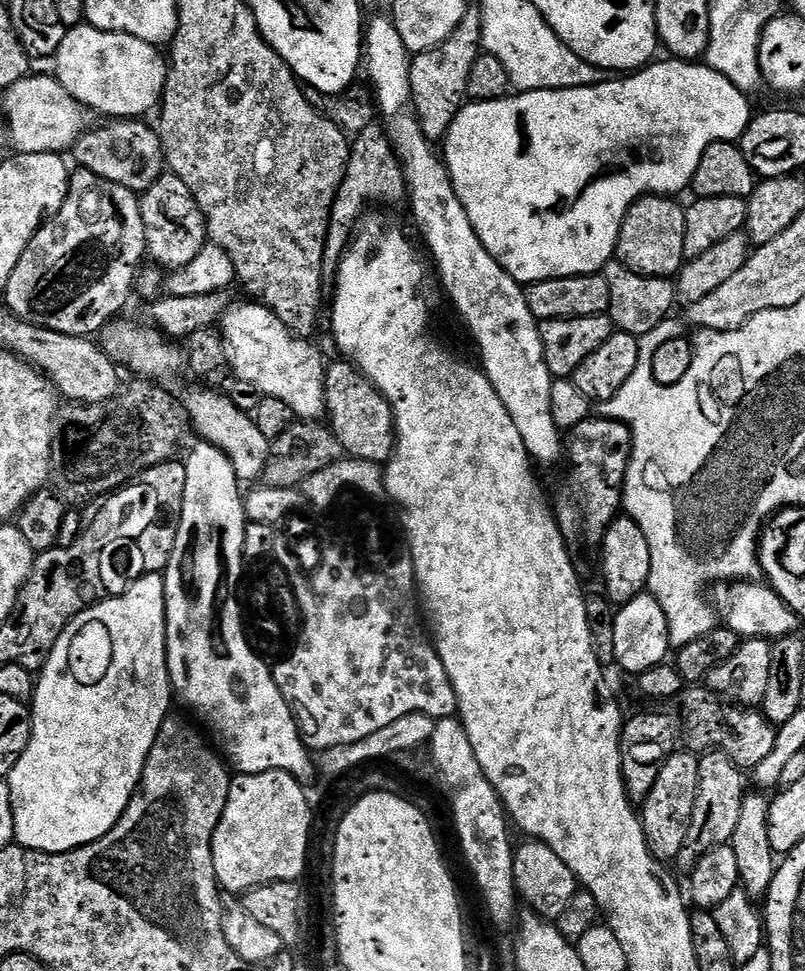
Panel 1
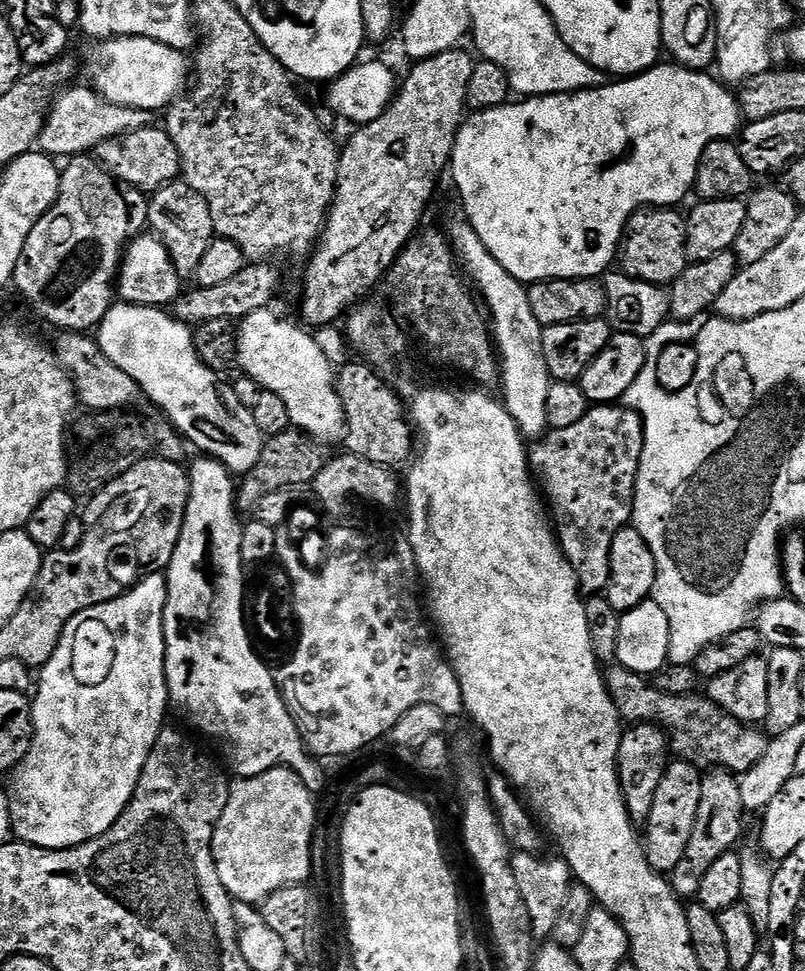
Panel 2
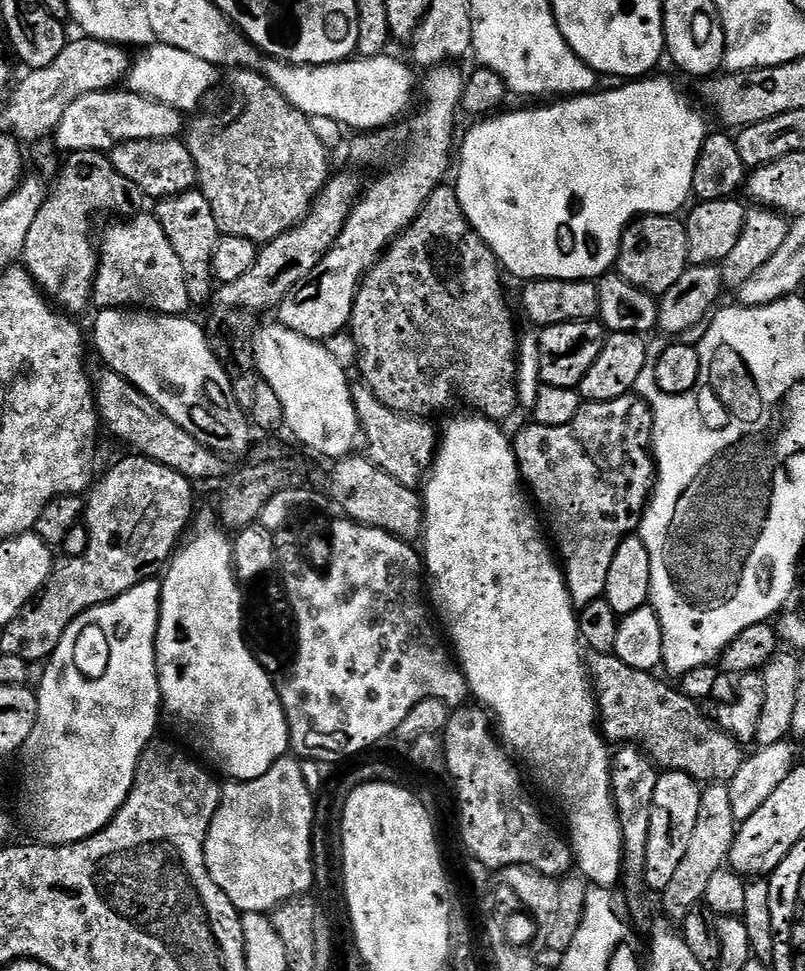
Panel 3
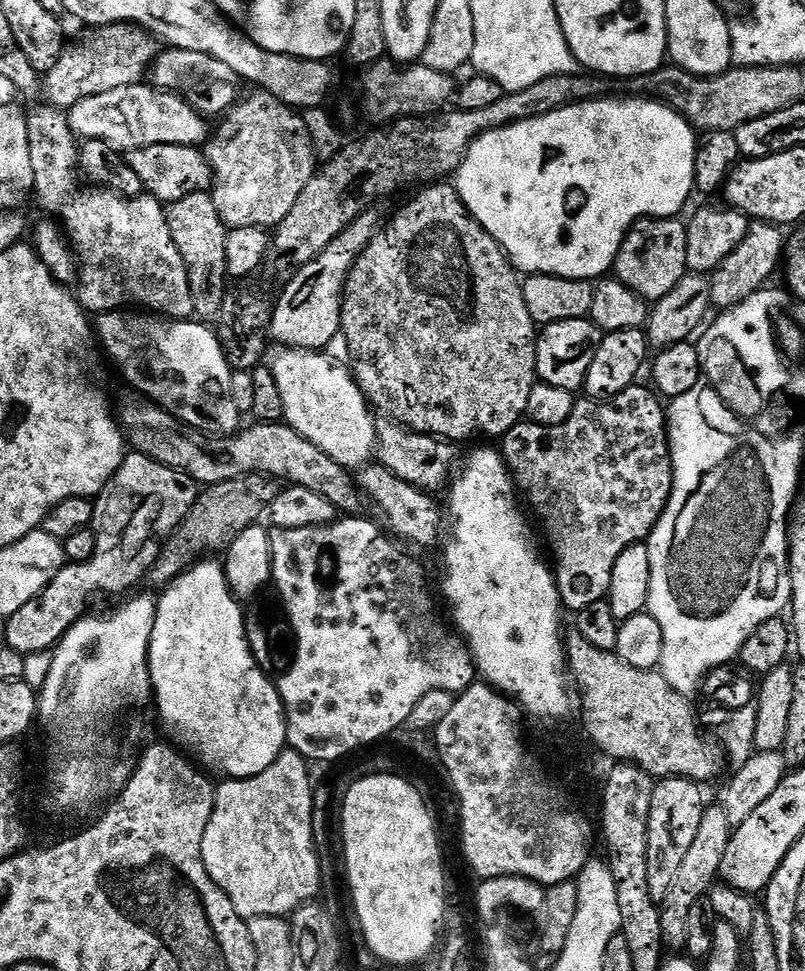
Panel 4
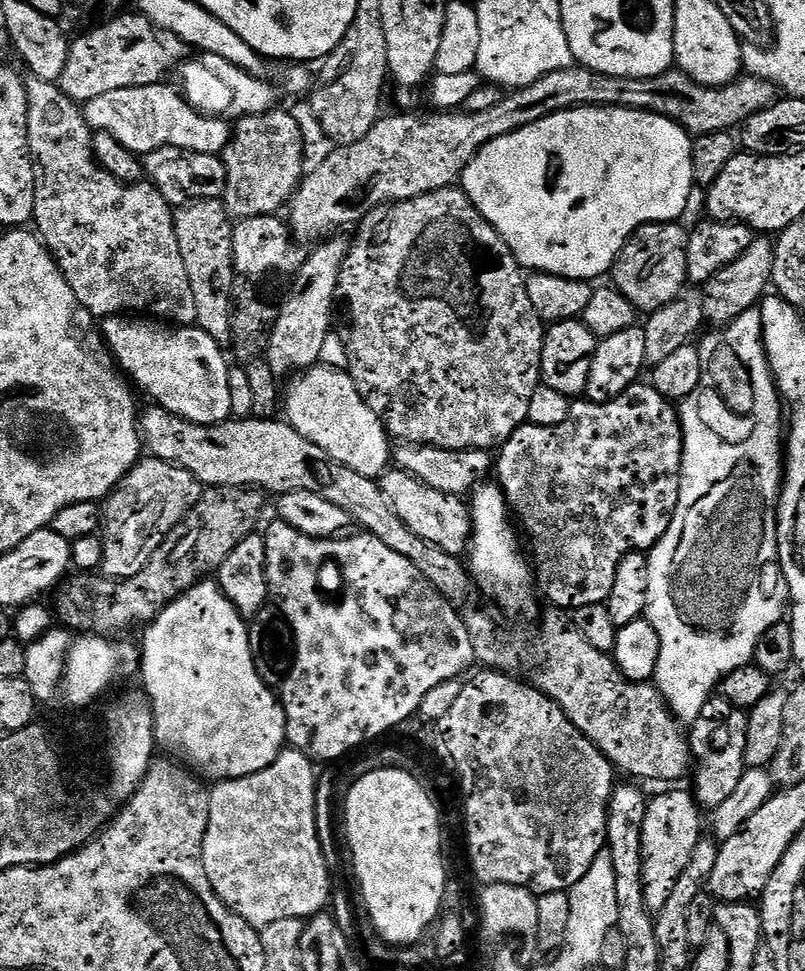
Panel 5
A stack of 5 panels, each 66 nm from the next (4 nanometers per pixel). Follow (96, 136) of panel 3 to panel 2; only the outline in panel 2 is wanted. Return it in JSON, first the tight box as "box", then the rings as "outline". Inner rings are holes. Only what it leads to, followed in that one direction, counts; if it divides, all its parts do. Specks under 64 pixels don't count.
{"box":[38,86,153,158],"outline":[[[69,86],[51,101],[44,129],[40,132],[38,148],[53,158],[71,158],[91,153],[97,145],[114,138],[125,136],[139,128],[147,128],[153,123],[153,113],[143,112],[137,108],[127,108],[104,100],[88,86],[76,88]]]}

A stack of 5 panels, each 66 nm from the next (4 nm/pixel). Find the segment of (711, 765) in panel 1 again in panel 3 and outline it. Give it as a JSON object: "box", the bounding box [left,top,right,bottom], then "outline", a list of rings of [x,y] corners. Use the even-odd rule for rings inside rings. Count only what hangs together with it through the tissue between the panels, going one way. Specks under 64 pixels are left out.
{"box":[662,783,738,921],"outline":[[[727,783],[707,785],[702,791],[702,806],[698,806],[698,822],[694,825],[690,846],[686,850],[686,855],[682,857],[682,862],[678,862],[678,870],[670,886],[666,886],[662,893],[665,912],[663,915],[669,921],[684,921],[693,906],[703,901],[711,875],[725,867],[737,827],[738,821],[734,816]]]}

